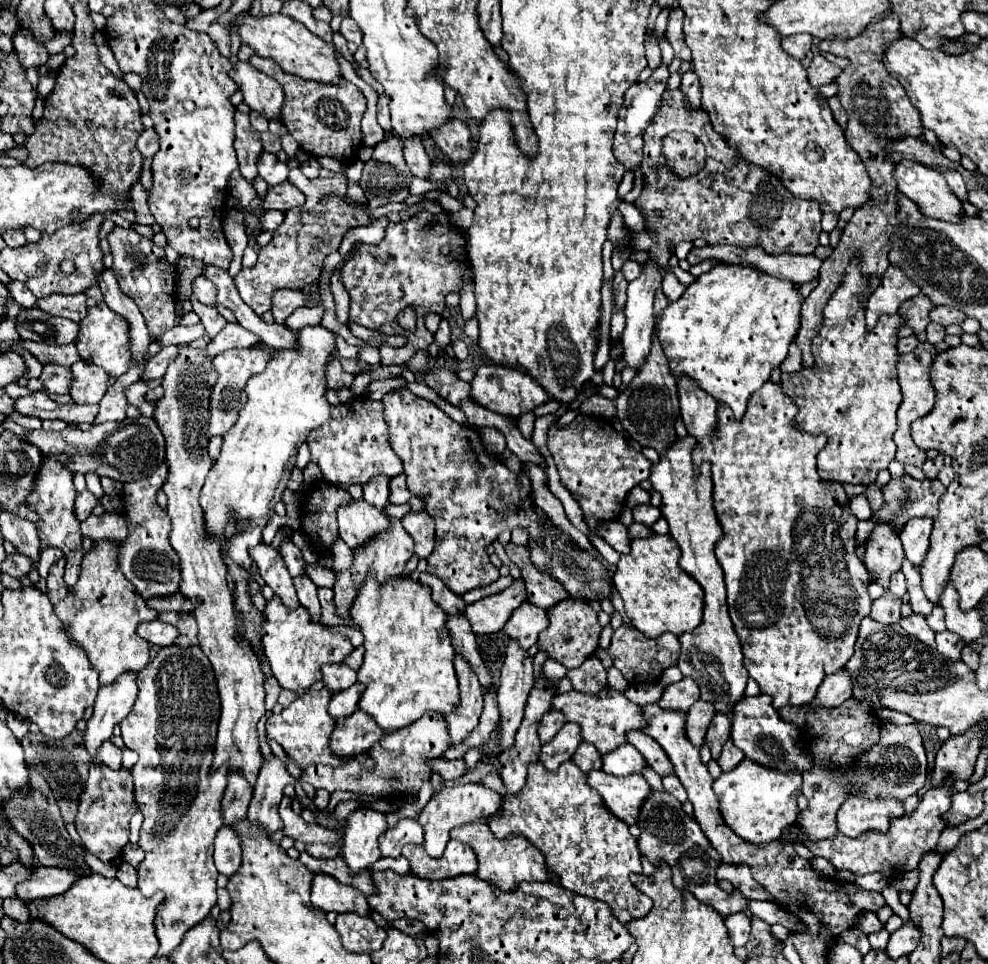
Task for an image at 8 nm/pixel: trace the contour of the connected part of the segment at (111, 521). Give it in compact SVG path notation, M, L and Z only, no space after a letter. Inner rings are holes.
M103 513L101 517L87 517L81 523L83 537L91 537L91 541L109 539L109 541L123 541L127 531L125 515L123 513Z

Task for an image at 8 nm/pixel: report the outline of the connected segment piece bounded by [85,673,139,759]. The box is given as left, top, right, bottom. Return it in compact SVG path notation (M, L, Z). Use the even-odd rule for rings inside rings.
M137 673L121 675L117 683L99 689L93 717L89 719L85 731L85 747L91 759L97 755L97 747L111 739L115 725L119 725L121 719L131 711L137 699L137 691Z

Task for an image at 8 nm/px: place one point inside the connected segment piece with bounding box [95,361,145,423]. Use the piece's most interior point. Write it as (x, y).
(113, 406)

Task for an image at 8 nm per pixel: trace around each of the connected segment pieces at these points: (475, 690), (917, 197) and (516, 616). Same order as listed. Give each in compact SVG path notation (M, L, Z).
M455 653L455 671L461 687L461 701L455 711L445 717L449 725L451 745L459 745L477 727L483 711L483 691L477 681L477 675L473 673L467 659L459 653Z
M901 161L895 167L899 191L925 213L925 217L959 223L965 217L963 203L953 195L937 169L913 161Z
M525 601L507 621L503 627L503 633L511 639L521 641L523 649L529 649L533 643L537 643L539 633L549 627L549 615L547 609L541 609L529 601Z

